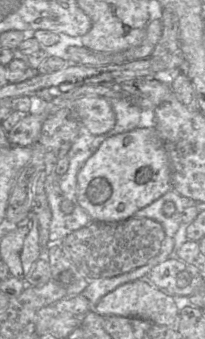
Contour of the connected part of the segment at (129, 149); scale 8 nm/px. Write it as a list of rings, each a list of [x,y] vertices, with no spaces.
[[[138,127],[108,137],[77,174],[77,200],[93,222],[126,221],[171,189],[167,152],[152,127]]]

